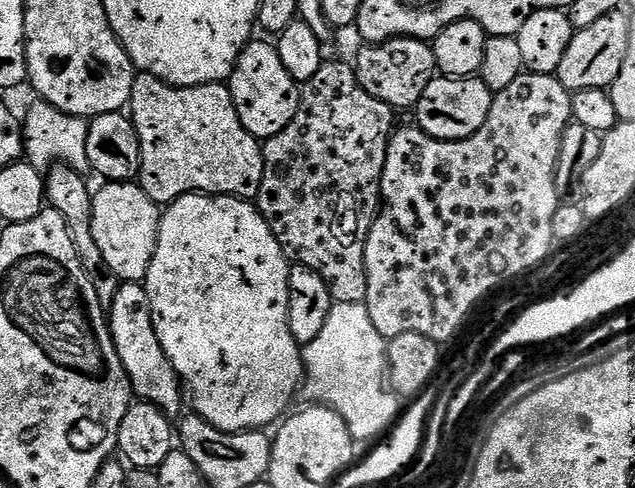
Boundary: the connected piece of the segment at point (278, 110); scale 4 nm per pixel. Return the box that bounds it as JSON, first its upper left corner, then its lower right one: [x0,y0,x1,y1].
[228,39,302,142]

